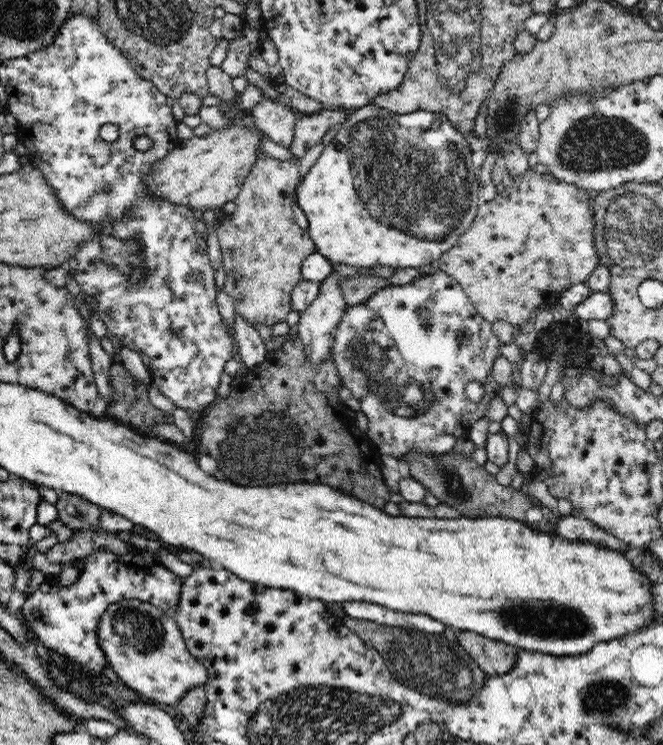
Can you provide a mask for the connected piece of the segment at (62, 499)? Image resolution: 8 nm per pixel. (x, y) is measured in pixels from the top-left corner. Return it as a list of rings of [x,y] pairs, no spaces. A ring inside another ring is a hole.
[[[62,490],[57,492],[58,500],[54,504],[58,509],[59,521],[73,532],[100,531],[102,508],[76,494]]]

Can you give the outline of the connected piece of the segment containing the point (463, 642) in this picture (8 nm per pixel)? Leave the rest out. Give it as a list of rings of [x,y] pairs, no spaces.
[[[461,631],[457,641],[470,658],[489,676],[508,674],[516,666],[518,647],[481,634]]]

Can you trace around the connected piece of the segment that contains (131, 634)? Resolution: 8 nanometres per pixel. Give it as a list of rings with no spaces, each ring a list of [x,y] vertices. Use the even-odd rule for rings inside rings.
[[[133,599],[114,602],[108,606],[100,618],[100,624],[98,624],[98,645],[102,647],[110,667],[124,684],[136,690],[142,698],[151,704],[166,709],[176,709],[182,696],[186,694],[186,690],[204,687],[204,684],[208,682],[206,667],[188,651],[176,619],[172,617],[171,613],[156,608],[150,602]]]

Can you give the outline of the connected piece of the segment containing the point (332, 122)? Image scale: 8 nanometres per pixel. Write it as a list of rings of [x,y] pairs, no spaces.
[[[322,108],[314,115],[306,115],[297,121],[294,128],[294,140],[288,150],[298,159],[306,156],[309,148],[321,142],[322,137],[333,126],[339,127],[346,122],[349,110],[331,110]]]

